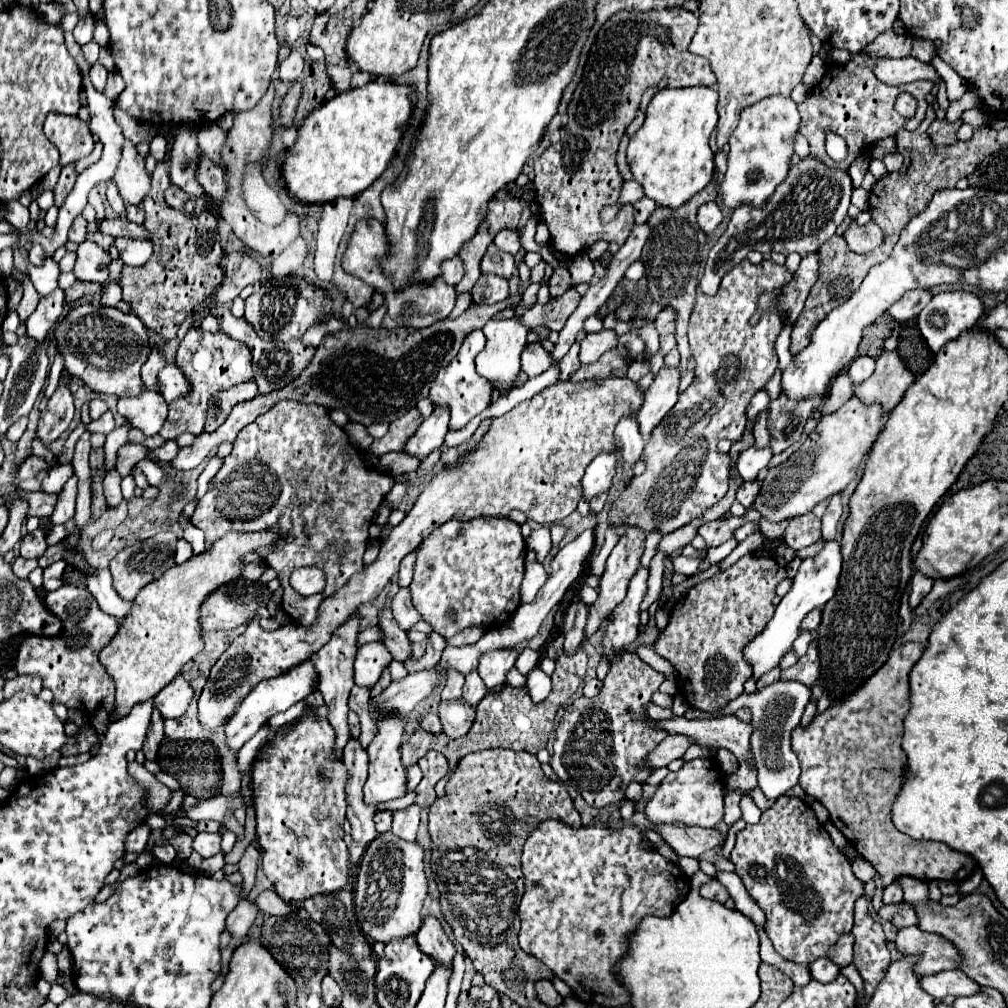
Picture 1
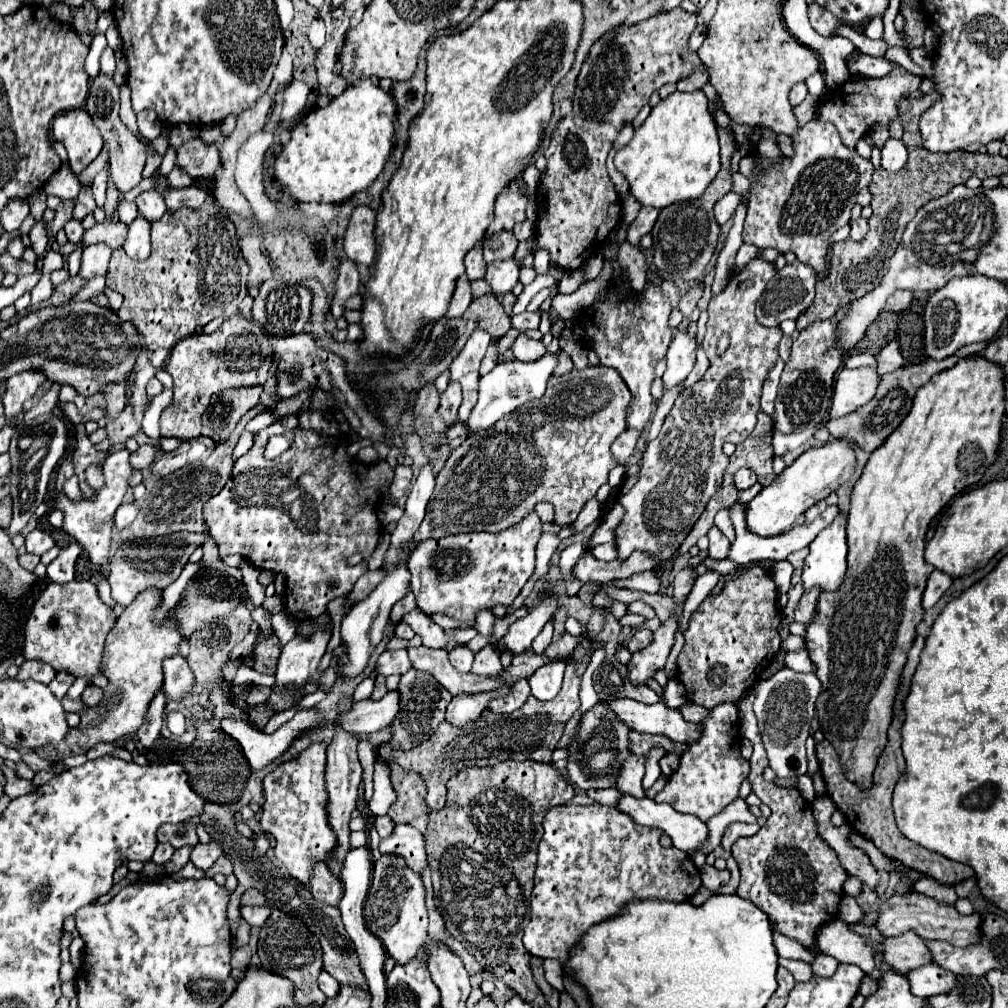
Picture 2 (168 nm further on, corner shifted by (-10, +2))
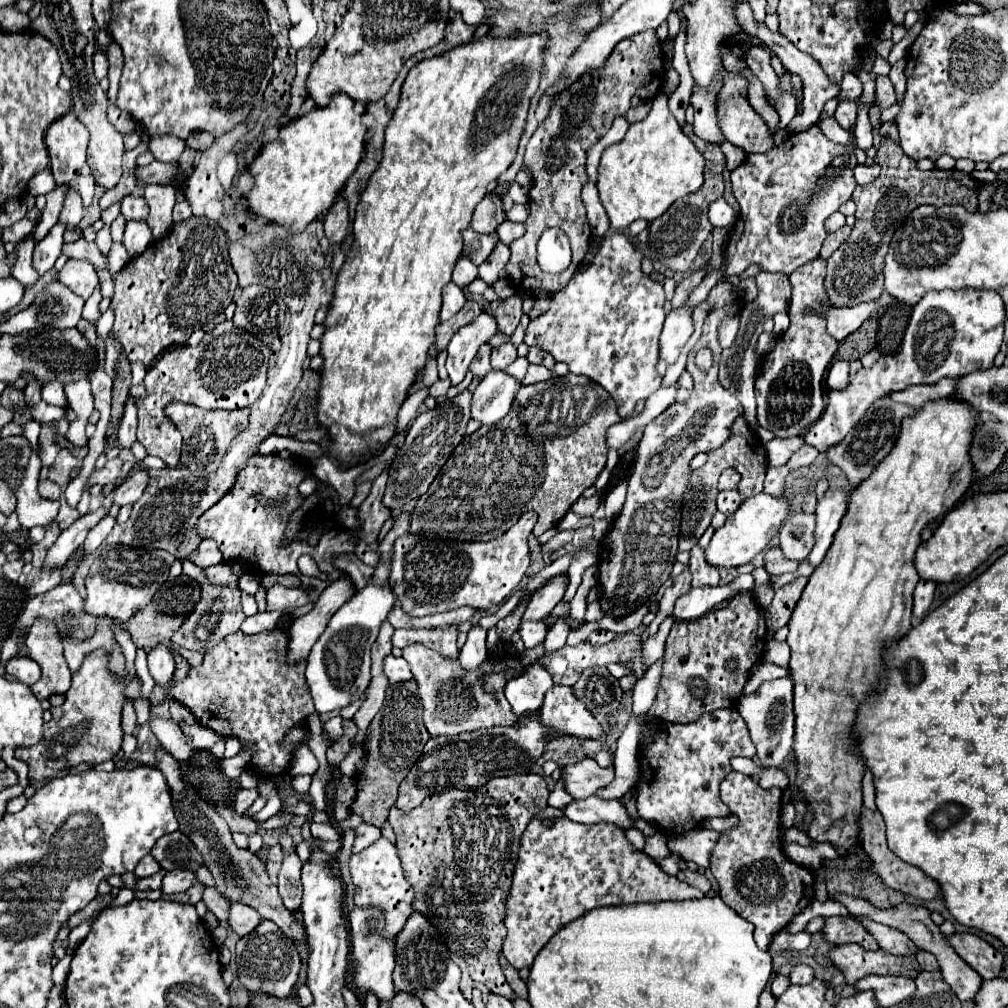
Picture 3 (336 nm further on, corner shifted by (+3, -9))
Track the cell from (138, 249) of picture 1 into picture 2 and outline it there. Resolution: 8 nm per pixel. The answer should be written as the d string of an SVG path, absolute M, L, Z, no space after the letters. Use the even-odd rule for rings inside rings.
M138 216L128 230L128 238L124 242L124 250L134 260L148 260L152 252L150 244L150 222L142 216Z

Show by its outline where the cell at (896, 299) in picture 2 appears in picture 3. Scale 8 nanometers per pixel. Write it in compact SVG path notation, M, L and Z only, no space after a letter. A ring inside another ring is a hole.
M859 303L855 307L833 307L827 313L827 333L837 339L843 341L849 333L857 331L861 327L861 323L865 319L869 319L873 313L877 313L877 303Z

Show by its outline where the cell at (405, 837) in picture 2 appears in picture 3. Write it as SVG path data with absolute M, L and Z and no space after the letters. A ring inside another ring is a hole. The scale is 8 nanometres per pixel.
M385 837L377 839L373 845L363 849L361 853L351 855L349 871L351 871L351 881L355 885L355 891L353 891L355 907L381 907L383 915L385 915L383 937L393 939L401 931L401 927L405 925L407 917L413 911L413 907L411 907L413 889L403 875L395 843L391 843Z

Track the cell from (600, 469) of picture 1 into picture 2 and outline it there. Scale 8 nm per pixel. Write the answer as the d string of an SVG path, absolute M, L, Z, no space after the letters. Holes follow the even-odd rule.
M627 428L624 434L620 434L613 442L611 451L618 464L626 466L632 456L641 432Z

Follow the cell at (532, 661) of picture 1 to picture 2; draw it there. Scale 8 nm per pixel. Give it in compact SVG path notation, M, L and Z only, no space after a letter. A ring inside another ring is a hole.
M548 622L542 628L542 632L536 636L536 640L532 642L532 650L538 652L538 654L542 654L552 644L552 634L554 634L554 628L552 628L552 622Z

